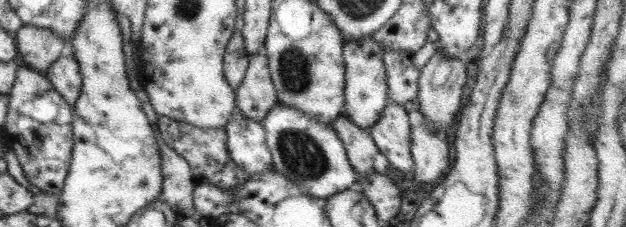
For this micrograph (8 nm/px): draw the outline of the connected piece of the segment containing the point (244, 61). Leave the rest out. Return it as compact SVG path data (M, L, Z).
M235 31L227 43L223 57L224 76L227 83L236 90L245 78L251 55L244 49L240 31Z

